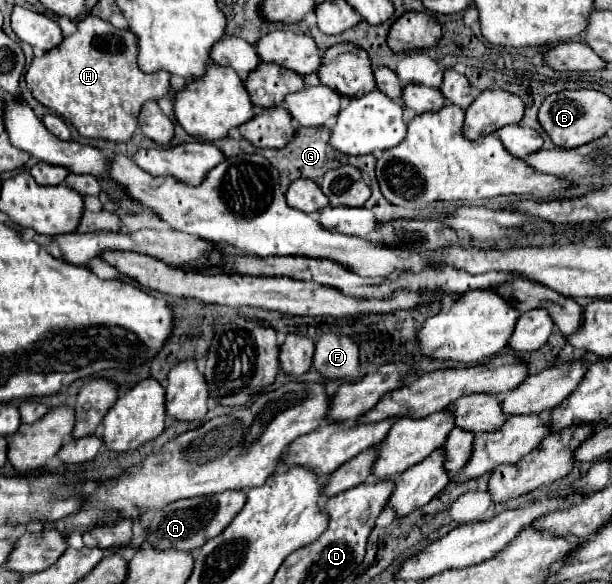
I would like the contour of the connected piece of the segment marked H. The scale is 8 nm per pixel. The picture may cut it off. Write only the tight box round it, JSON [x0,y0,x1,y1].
[26,16,170,142]

